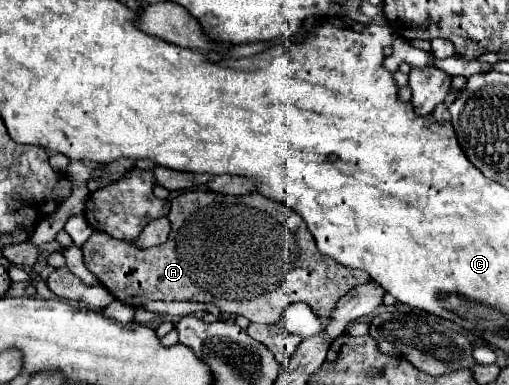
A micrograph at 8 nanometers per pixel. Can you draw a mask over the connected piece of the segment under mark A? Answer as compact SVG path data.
M186 191L182 195L178 195L174 201L172 201L172 209L168 213L170 217L170 223L172 223L172 231L168 235L168 241L158 245L158 247L148 247L148 249L138 249L134 247L130 241L118 241L118 239L112 239L110 235L104 235L100 231L94 231L92 237L84 243L82 251L84 251L84 263L86 267L100 279L100 283L122 303L128 303L130 307L140 307L142 303L148 303L148 301L200 301L200 303L214 303L220 313L240 313L244 317L248 317L250 321L256 321L256 323L274 323L276 319L280 319L280 315L284 313L284 307L288 303L294 303L294 301L304 301L306 305L312 307L312 311L318 315L318 317L324 317L328 319L330 317L330 311L334 307L334 303L346 295L352 287L360 285L362 281L366 281L366 275L364 271L358 271L358 269L348 269L348 267L340 267L336 261L328 259L326 255L320 255L320 251L316 249L316 243L312 239L312 233L308 231L306 223L300 219L300 215L296 215L290 207L284 207L284 203L276 203L276 201L270 201L266 197L260 197L258 193L248 193L248 195L238 195L238 197L232 197L232 195L220 195L220 193L212 193L212 191Z

